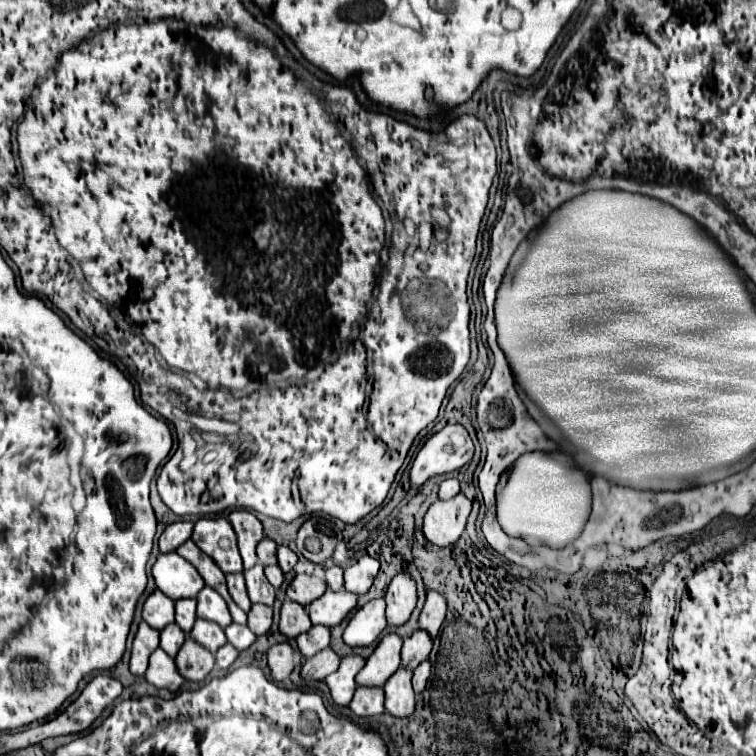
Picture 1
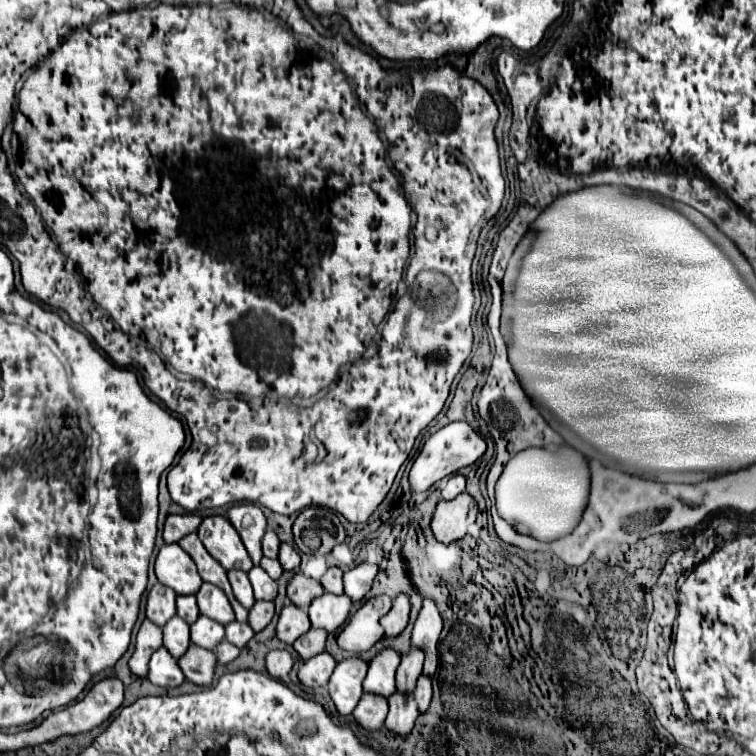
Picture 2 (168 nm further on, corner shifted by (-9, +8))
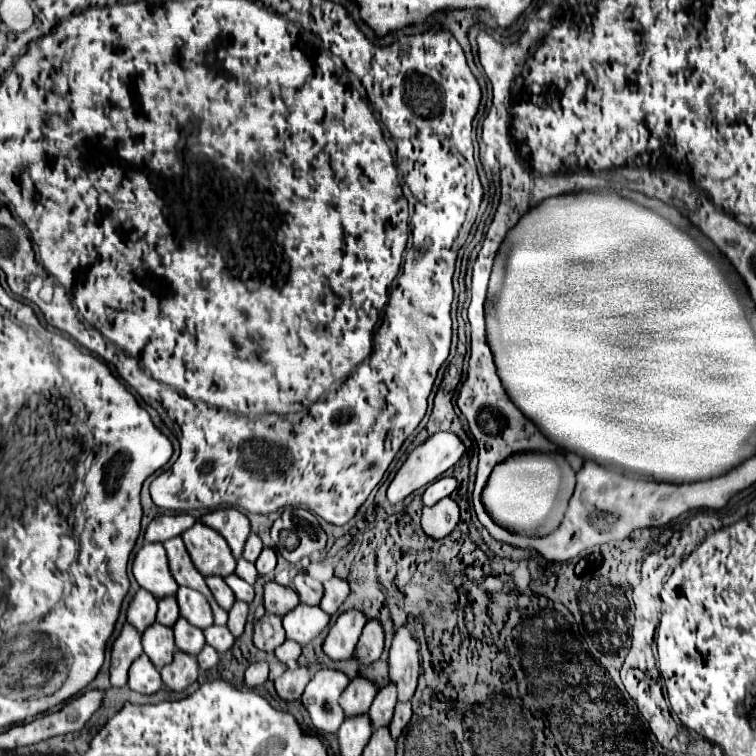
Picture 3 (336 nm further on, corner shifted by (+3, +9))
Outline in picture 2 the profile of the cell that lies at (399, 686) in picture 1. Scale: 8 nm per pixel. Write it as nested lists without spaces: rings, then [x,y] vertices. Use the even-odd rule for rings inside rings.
[[[394,691],[392,697],[388,697],[388,703],[390,703],[390,711],[384,725],[394,733],[402,733],[402,735],[410,733],[416,717],[420,715],[418,705],[414,701],[414,693]]]

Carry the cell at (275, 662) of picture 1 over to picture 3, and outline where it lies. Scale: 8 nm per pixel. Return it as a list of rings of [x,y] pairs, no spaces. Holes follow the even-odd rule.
[[[266,662],[250,664],[246,668],[246,672],[244,672],[244,686],[248,686],[248,688],[260,688],[266,678],[268,678],[268,664]]]

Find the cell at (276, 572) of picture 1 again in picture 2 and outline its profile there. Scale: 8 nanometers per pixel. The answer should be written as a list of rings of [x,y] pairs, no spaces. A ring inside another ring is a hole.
[[[262,557],[262,561],[260,561],[260,565],[268,571],[268,575],[272,577],[272,579],[280,579],[280,575],[282,575],[282,567],[280,567],[280,561],[278,559],[268,559],[268,557]]]

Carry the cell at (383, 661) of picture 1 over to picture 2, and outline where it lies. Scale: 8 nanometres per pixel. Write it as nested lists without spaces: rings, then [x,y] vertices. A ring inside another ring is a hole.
[[[392,647],[382,649],[370,663],[364,679],[364,691],[390,697],[396,691],[396,669],[400,665],[400,653]]]

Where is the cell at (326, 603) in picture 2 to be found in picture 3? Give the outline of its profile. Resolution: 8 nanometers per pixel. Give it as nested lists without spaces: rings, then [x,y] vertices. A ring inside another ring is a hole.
[[[296,606],[292,612],[288,612],[282,618],[282,626],[286,630],[286,638],[298,642],[300,646],[306,646],[310,640],[314,640],[330,622],[330,616],[326,612],[320,612],[318,606]]]

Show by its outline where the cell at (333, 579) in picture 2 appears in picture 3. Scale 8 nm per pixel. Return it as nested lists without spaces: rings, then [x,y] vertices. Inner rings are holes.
[[[298,572],[294,576],[294,590],[298,592],[300,604],[306,604],[306,606],[316,606],[320,602],[320,596],[324,594],[322,584],[312,576],[308,576],[306,572]]]

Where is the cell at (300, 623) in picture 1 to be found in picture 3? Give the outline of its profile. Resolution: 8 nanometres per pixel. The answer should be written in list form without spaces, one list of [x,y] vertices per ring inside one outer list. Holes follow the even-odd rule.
[[[264,614],[254,626],[254,646],[264,652],[274,652],[286,640],[282,618]]]

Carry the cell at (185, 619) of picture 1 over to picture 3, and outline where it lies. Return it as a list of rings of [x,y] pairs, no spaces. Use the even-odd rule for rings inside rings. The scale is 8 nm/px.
[[[174,596],[158,600],[158,614],[156,614],[158,624],[172,626],[178,620],[178,616],[180,616],[180,610],[178,610],[178,604],[176,604]]]

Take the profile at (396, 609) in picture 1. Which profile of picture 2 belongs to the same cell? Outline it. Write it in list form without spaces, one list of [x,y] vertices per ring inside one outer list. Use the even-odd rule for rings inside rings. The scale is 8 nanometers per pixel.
[[[400,593],[394,599],[394,605],[390,609],[390,613],[384,617],[382,625],[384,625],[384,635],[386,637],[394,637],[400,635],[404,631],[404,627],[408,625],[408,617],[410,617],[410,599],[406,593]]]

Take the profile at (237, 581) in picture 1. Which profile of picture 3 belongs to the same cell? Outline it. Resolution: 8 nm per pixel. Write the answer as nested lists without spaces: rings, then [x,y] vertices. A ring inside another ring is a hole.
[[[208,576],[208,578],[206,578],[206,586],[210,588],[210,592],[212,592],[212,596],[214,596],[214,600],[218,602],[220,608],[224,608],[224,610],[230,610],[230,608],[232,608],[232,604],[234,604],[234,600],[232,600],[232,590],[224,584],[222,578],[218,578],[218,576]]]

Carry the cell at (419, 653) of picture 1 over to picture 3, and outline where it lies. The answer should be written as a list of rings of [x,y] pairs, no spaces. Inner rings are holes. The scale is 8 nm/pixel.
[[[390,684],[376,694],[376,698],[368,710],[372,730],[388,726],[388,722],[392,720],[392,714],[394,714],[394,706],[396,706],[396,688],[392,688],[392,684]]]

